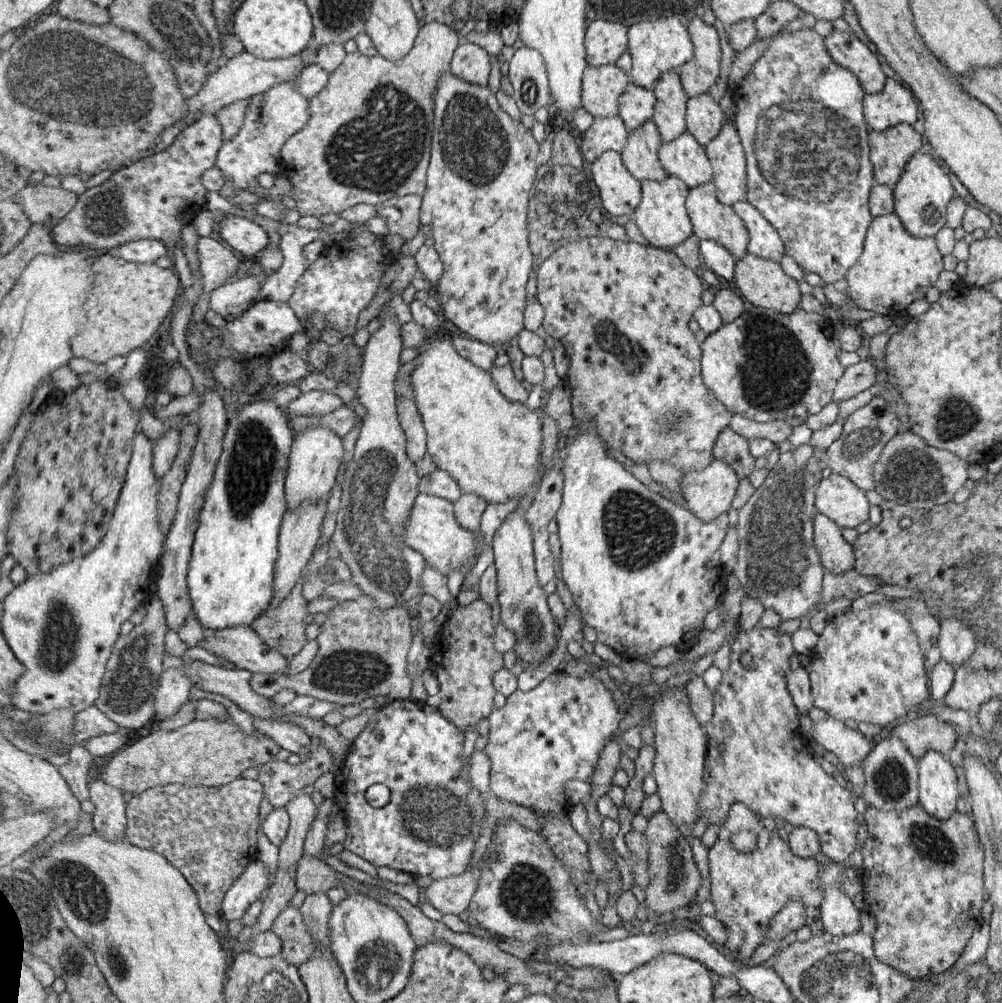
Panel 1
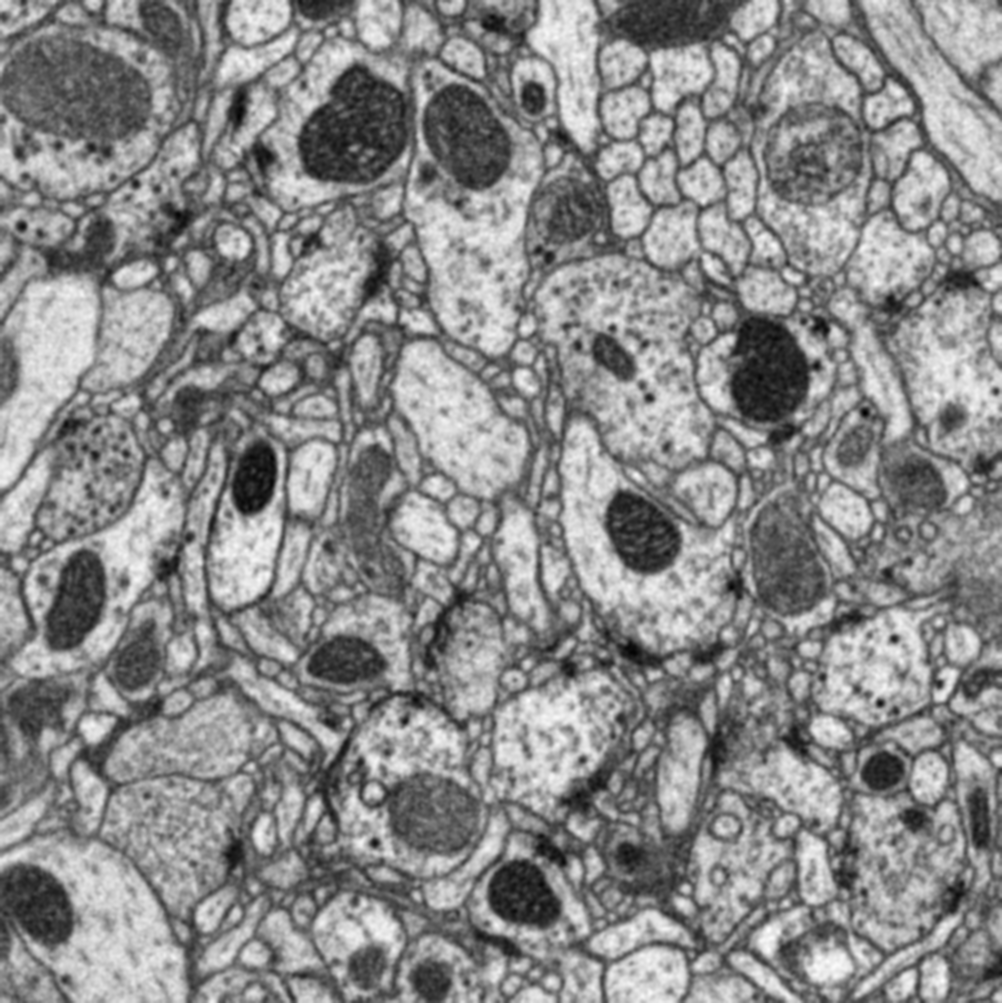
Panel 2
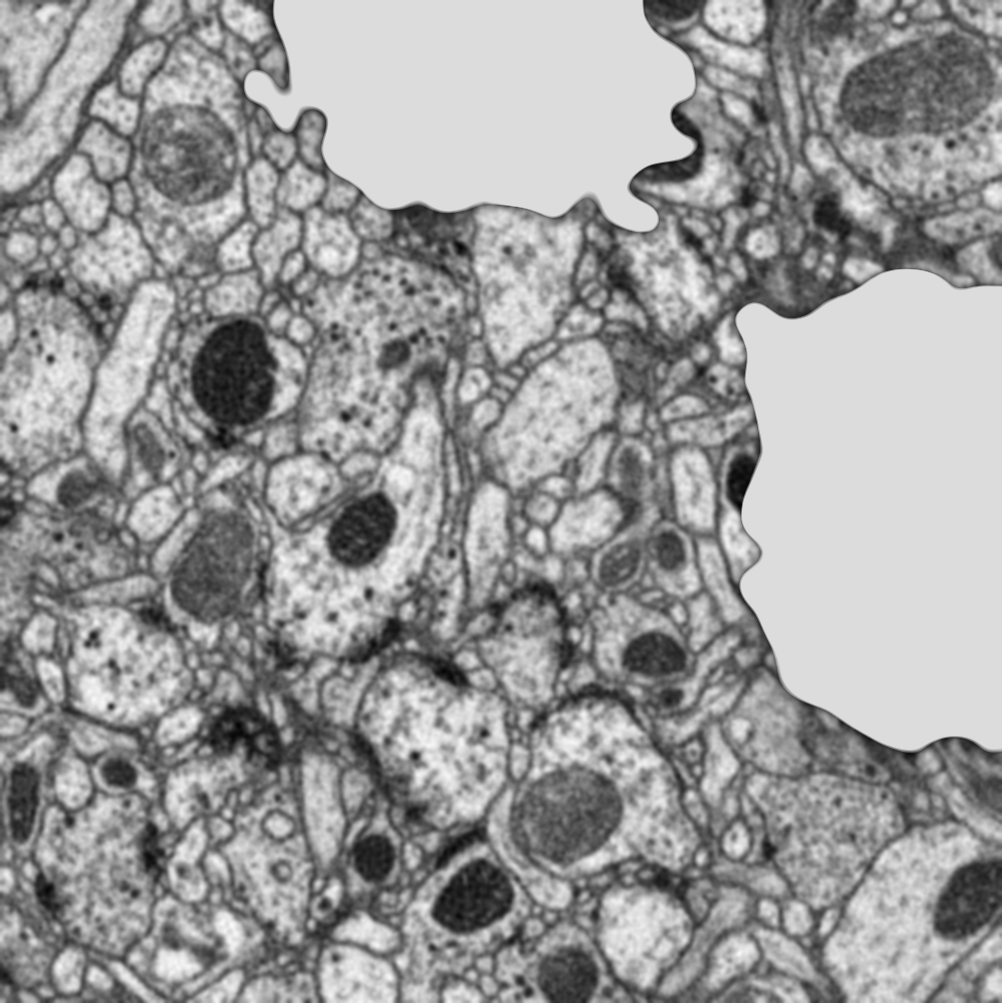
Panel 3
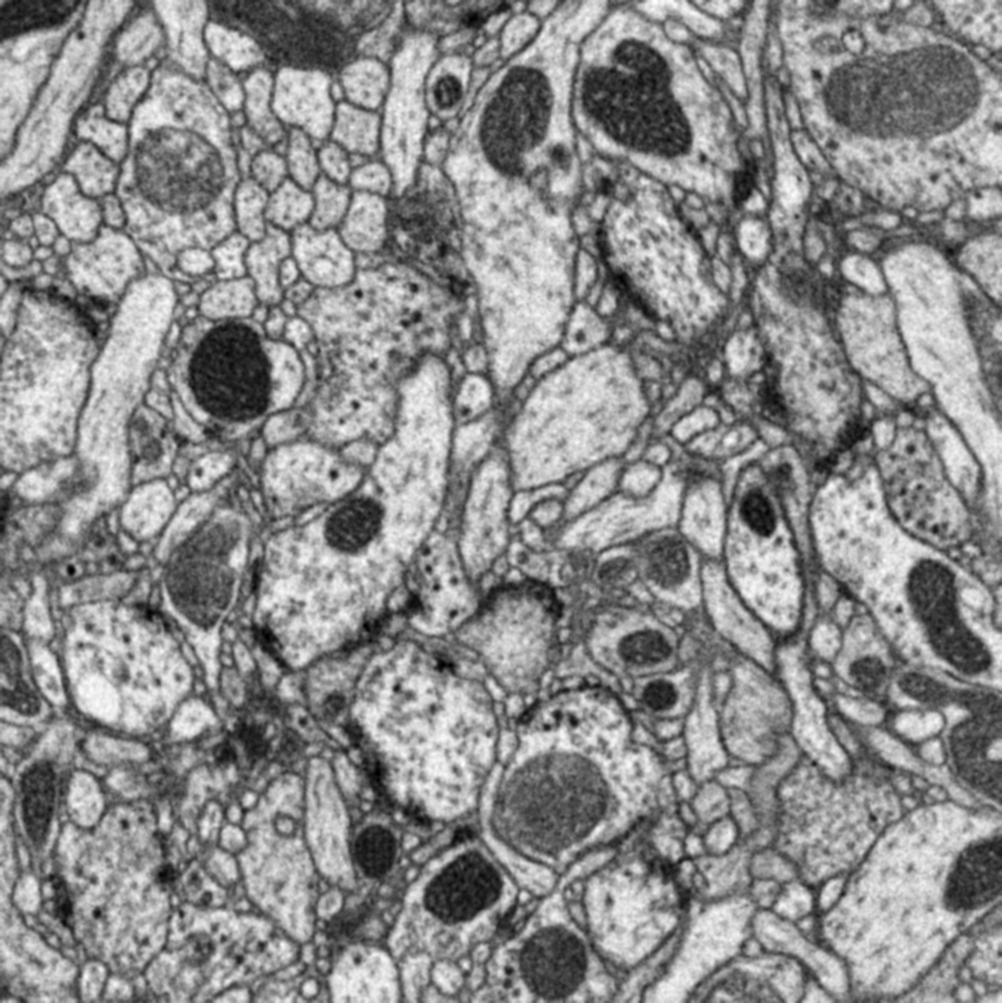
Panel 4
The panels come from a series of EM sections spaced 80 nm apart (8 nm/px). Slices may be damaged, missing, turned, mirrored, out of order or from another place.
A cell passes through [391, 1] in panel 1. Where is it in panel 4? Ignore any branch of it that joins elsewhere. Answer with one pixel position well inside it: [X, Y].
[520, 119]

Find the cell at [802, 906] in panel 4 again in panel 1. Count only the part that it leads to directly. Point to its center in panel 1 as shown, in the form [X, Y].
[237, 899]

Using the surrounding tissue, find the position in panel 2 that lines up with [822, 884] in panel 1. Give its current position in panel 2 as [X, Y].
[804, 861]

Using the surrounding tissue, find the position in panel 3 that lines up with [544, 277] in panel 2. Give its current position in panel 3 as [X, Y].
[457, 277]

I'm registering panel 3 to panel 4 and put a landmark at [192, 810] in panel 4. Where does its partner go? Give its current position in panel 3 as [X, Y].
[183, 802]

